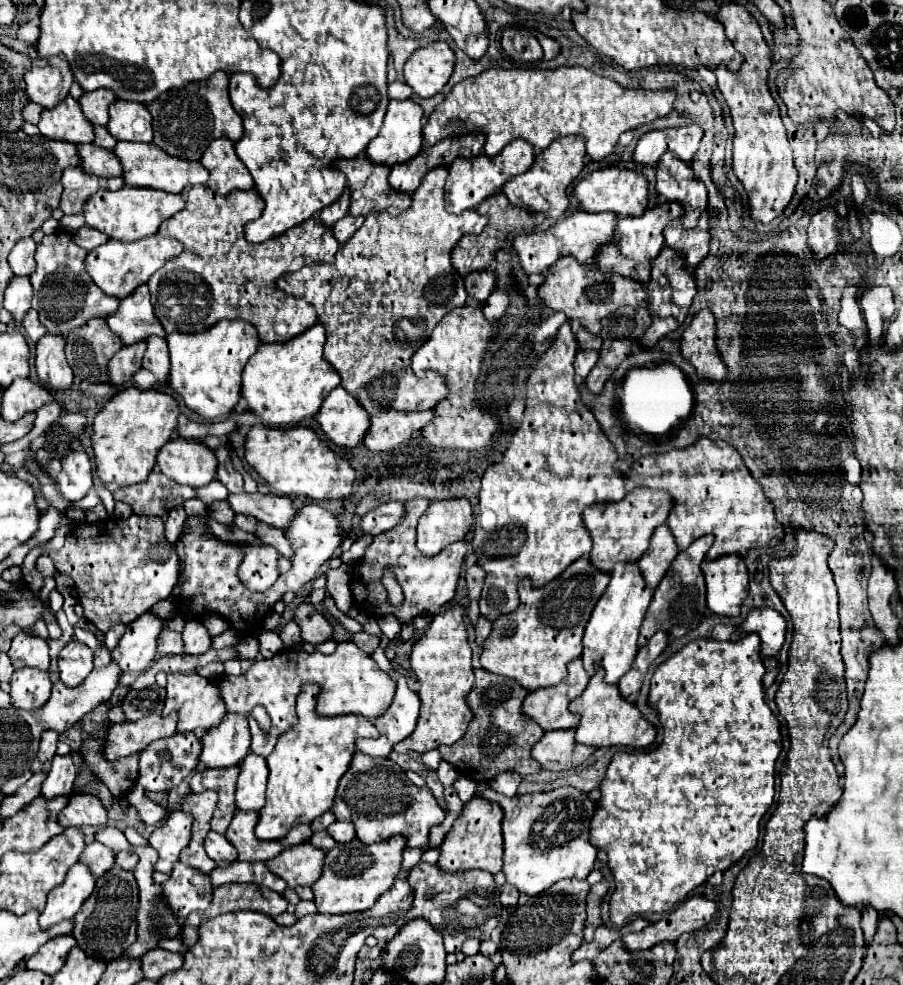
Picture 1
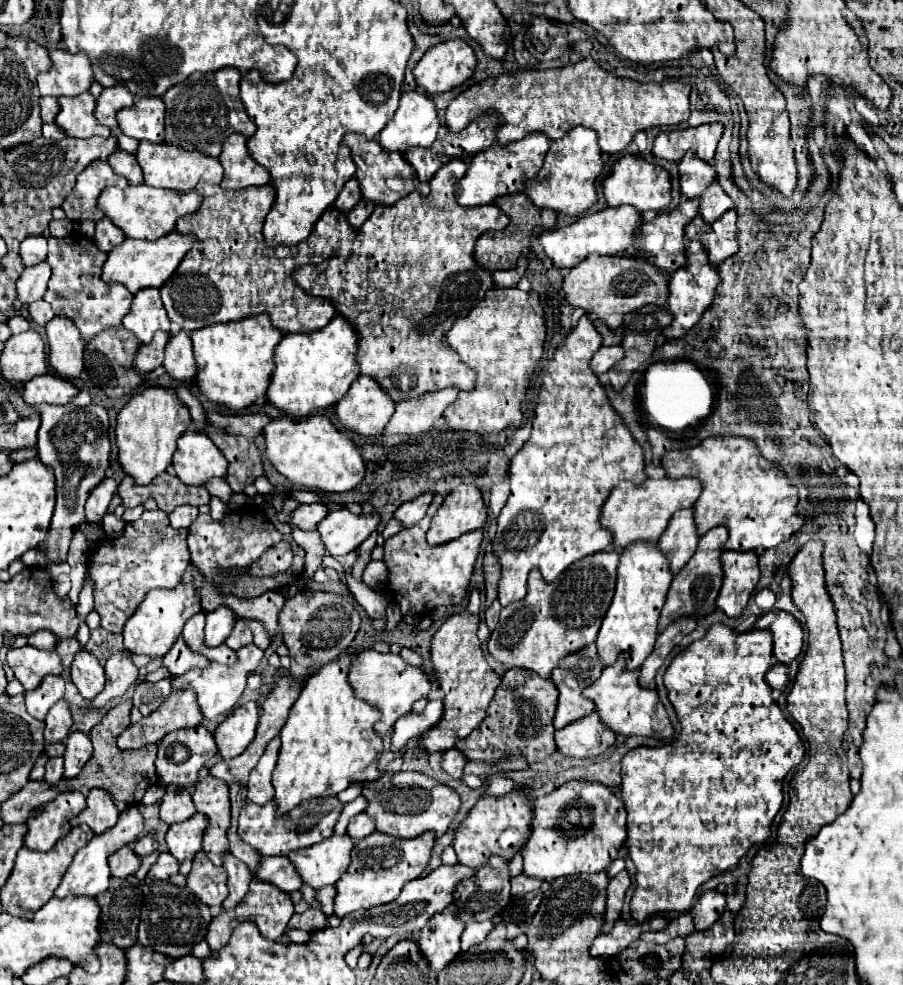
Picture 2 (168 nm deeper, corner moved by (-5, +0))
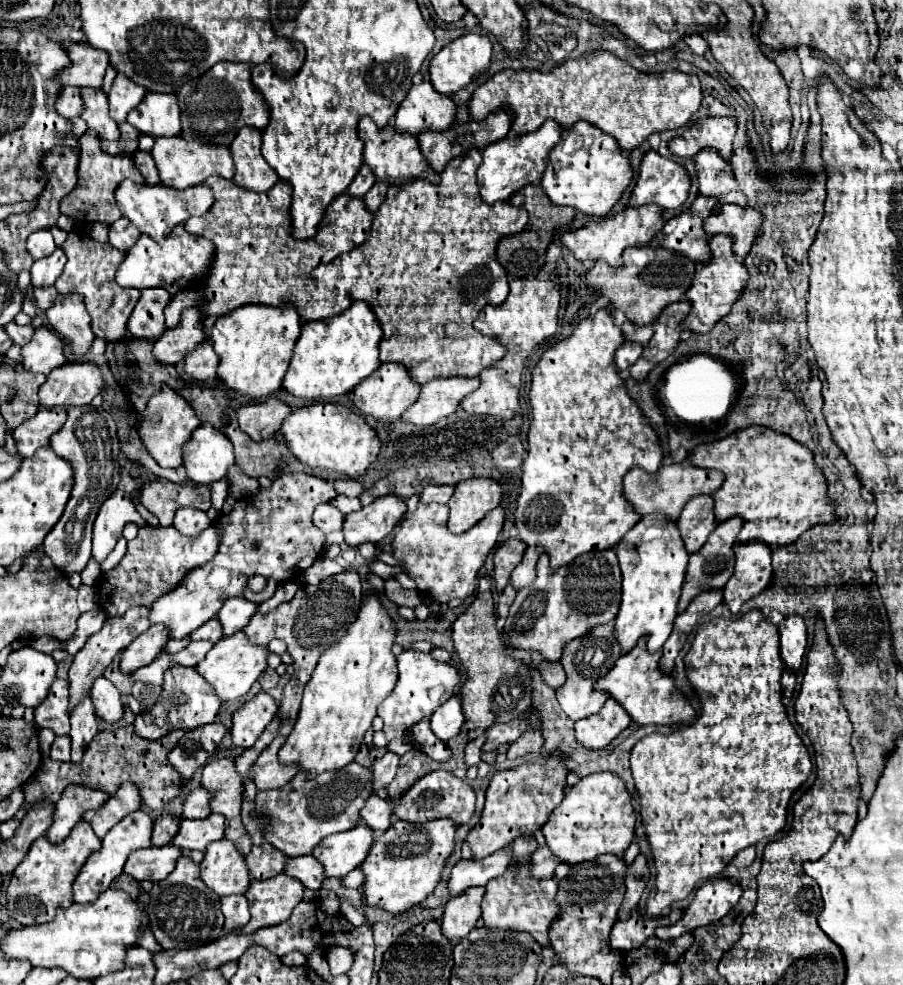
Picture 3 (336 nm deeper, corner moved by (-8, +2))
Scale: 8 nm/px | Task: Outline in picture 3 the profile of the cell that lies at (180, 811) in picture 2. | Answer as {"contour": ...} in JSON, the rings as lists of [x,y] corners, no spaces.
{"contour":[[[197,788],[189,794],[183,806],[183,818],[205,818],[211,814],[211,792],[207,788]]]}

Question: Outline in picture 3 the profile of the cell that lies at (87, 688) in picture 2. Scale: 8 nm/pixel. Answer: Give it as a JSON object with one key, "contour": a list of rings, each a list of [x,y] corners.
{"contour":[[[99,676],[93,686],[91,686],[91,696],[93,696],[93,704],[97,708],[97,716],[103,718],[105,722],[119,722],[123,718],[123,698],[119,694],[119,690],[105,680],[105,676]]]}

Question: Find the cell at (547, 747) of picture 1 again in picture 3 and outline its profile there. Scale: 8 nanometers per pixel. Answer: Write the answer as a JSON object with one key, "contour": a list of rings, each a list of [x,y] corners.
{"contour":[[[609,698],[599,714],[575,722],[575,736],[585,748],[601,750],[629,724],[631,716],[627,716],[627,710],[623,710],[617,700]]]}

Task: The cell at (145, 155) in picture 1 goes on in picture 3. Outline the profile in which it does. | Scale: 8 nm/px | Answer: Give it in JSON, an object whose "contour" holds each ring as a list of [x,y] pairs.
{"contour":[[[181,136],[173,138],[155,138],[155,146],[151,150],[155,164],[161,174],[161,182],[165,186],[173,188],[189,188],[195,184],[203,184],[205,178],[217,174],[223,178],[235,176],[235,164],[231,158],[229,146],[217,146],[217,144],[203,144],[203,142],[187,142]]]}

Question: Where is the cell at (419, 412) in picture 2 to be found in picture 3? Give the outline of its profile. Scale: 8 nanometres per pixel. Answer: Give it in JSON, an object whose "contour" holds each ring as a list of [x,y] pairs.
{"contour":[[[435,378],[427,384],[423,384],[419,400],[407,408],[407,412],[401,416],[405,422],[419,424],[419,426],[431,426],[439,422],[441,418],[453,414],[461,400],[479,388],[479,378]]]}

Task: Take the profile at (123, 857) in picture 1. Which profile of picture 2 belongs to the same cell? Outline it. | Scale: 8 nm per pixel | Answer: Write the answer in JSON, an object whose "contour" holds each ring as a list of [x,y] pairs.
{"contour":[[[144,836],[138,842],[134,842],[132,850],[134,850],[134,854],[138,854],[138,858],[144,858],[144,856],[156,852],[156,840],[152,836]]]}

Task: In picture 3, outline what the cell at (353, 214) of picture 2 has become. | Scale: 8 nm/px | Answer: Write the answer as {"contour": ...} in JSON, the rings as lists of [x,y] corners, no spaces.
{"contour":[[[375,182],[373,184],[373,188],[365,194],[365,204],[367,204],[367,208],[371,210],[371,212],[375,212],[379,206],[381,206],[381,202],[385,200],[385,192],[387,192],[387,188],[389,188],[389,184],[387,182]]]}

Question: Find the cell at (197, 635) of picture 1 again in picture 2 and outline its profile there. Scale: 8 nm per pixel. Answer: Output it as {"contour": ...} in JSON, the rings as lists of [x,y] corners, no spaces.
{"contour":[[[220,606],[212,612],[208,612],[206,616],[206,646],[220,646],[226,636],[232,632],[232,626],[234,626],[234,618],[236,614],[226,608],[226,606]]]}

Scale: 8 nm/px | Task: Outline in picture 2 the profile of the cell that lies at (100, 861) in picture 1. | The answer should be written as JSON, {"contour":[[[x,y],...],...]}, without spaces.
{"contour":[[[122,846],[120,850],[116,850],[114,854],[108,856],[108,868],[110,868],[112,876],[126,878],[140,868],[140,858],[134,854],[134,850],[130,846]]]}

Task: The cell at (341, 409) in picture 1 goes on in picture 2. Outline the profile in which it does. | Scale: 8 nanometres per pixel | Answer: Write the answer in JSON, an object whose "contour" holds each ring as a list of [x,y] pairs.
{"contour":[[[360,376],[336,404],[336,416],[346,430],[378,436],[394,414],[394,402],[370,378]]]}

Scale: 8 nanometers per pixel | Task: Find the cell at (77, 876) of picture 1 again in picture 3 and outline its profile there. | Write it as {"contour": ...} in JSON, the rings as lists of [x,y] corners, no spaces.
{"contour":[[[145,810],[131,812],[131,816],[125,816],[119,824],[115,824],[115,828],[111,828],[111,832],[107,832],[107,836],[103,838],[103,848],[95,852],[91,860],[87,860],[87,864],[83,866],[83,872],[77,876],[73,884],[75,902],[93,902],[95,898],[99,898],[111,886],[111,882],[123,872],[125,860],[133,850],[153,846],[151,832],[153,832],[153,818]]]}

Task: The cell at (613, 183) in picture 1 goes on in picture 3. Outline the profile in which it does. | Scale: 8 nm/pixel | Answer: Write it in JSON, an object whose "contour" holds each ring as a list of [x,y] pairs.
{"contour":[[[649,150],[641,162],[631,206],[657,204],[659,208],[679,208],[687,202],[689,188],[691,180],[681,164]]]}

